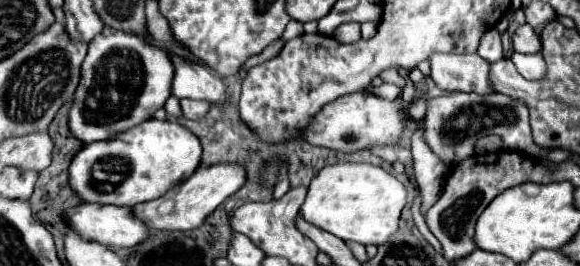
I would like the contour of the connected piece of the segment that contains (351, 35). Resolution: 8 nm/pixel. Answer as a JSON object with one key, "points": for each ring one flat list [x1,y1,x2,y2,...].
{"points":[[342,24,340,28,336,28,338,32,334,34,334,38,338,42,356,42,360,38,360,24]]}

